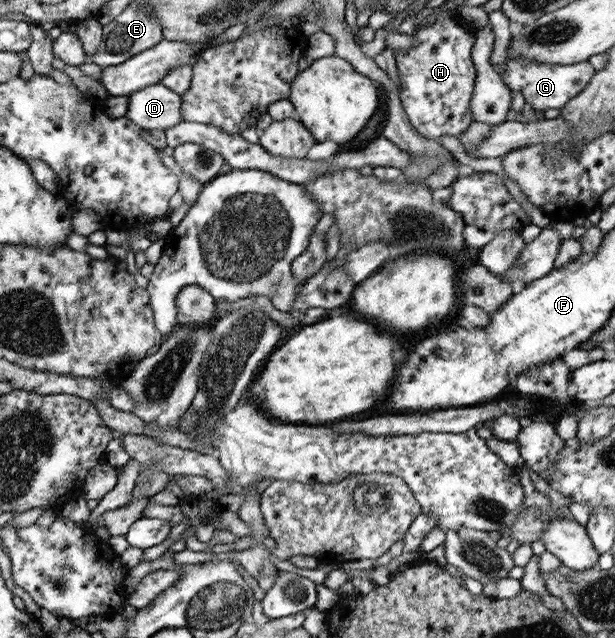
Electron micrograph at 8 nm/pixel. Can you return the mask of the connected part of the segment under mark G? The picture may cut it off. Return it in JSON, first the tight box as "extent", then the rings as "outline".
{"extent":[501,41,596,110],"outline":[[[510,41],[505,59],[505,72],[501,75],[503,82],[511,91],[520,91],[526,100],[526,105],[534,110],[560,109],[562,110],[570,99],[574,99],[592,79],[596,73],[589,60],[573,63],[572,65],[548,65],[524,56],[515,56],[515,47]]]}

